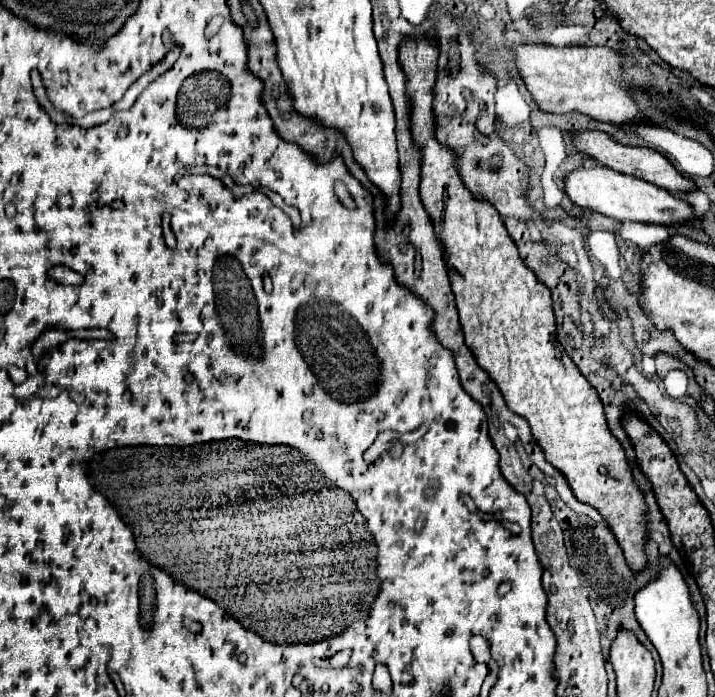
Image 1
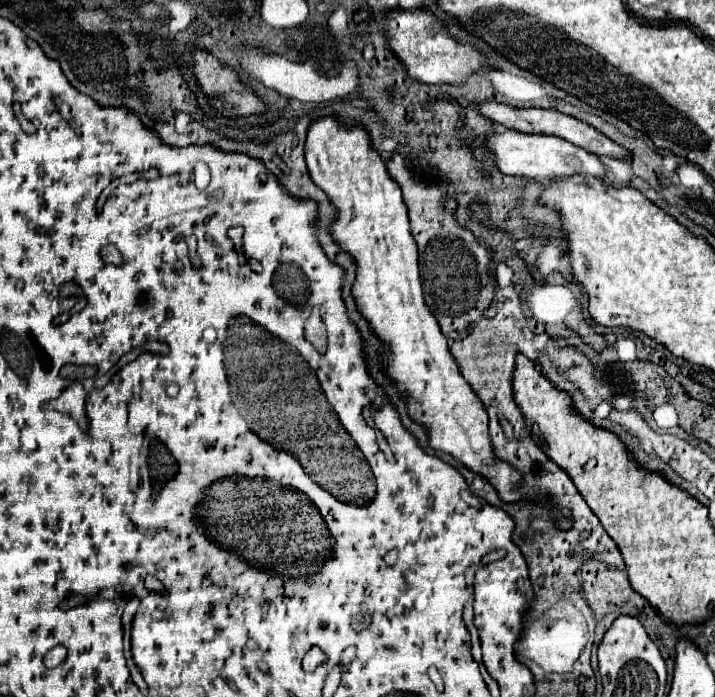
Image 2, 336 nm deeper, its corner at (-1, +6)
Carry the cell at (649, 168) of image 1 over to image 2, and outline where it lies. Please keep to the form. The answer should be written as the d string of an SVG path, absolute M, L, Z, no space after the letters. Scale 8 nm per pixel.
M486 102L482 104L480 110L484 116L488 116L492 122L498 122L510 130L518 130L524 134L554 134L558 138L564 138L576 146L582 146L584 150L590 150L596 156L606 156L606 158L614 158L614 160L624 160L624 158L632 158L632 152L618 146L616 142L612 142L610 138L606 138L602 132L594 130L590 124L580 122L572 116L566 116L562 112L556 110L542 110L542 108L512 108L506 104L498 104L498 102Z

